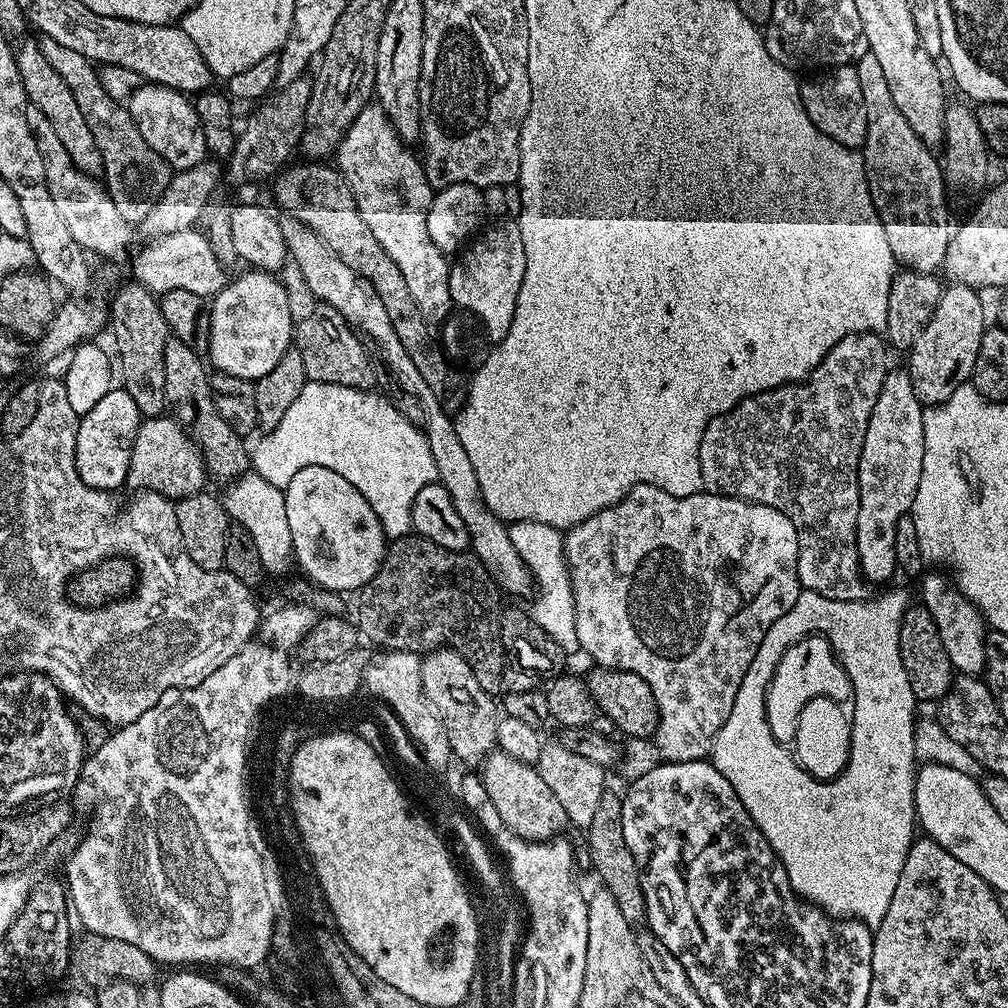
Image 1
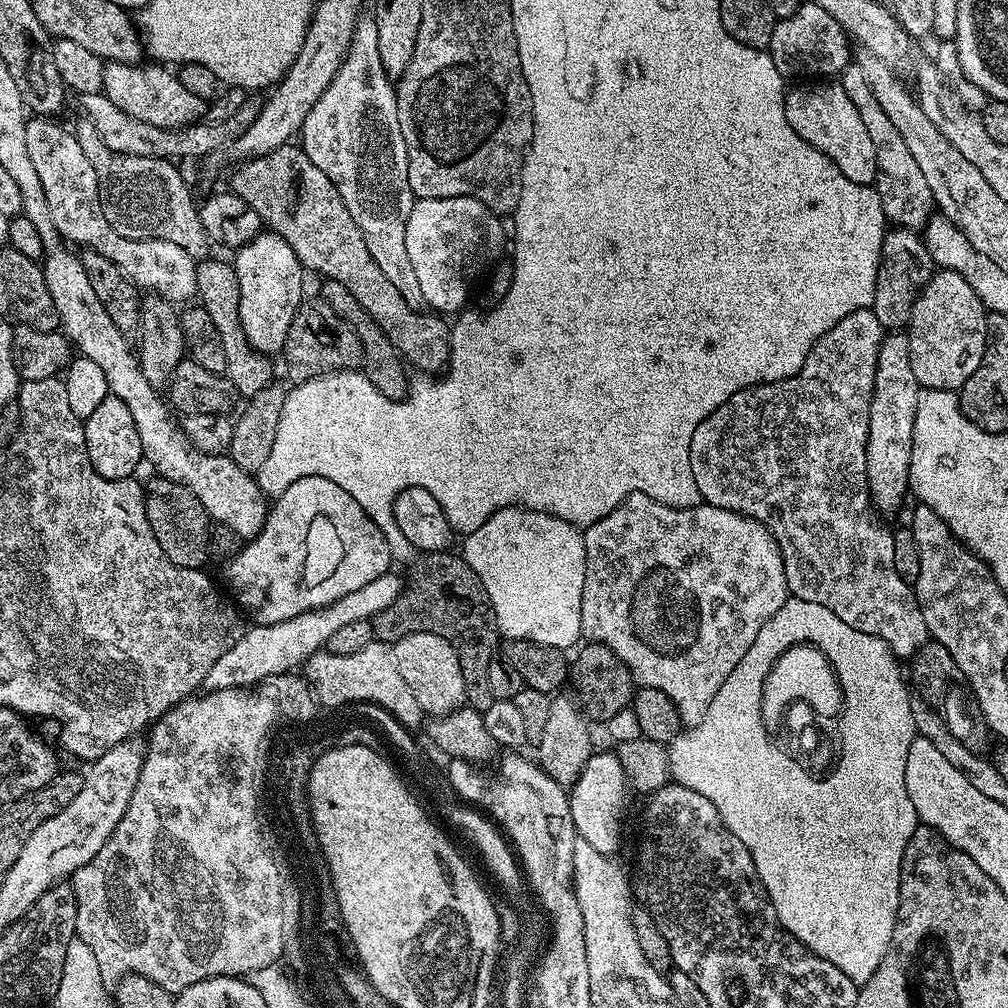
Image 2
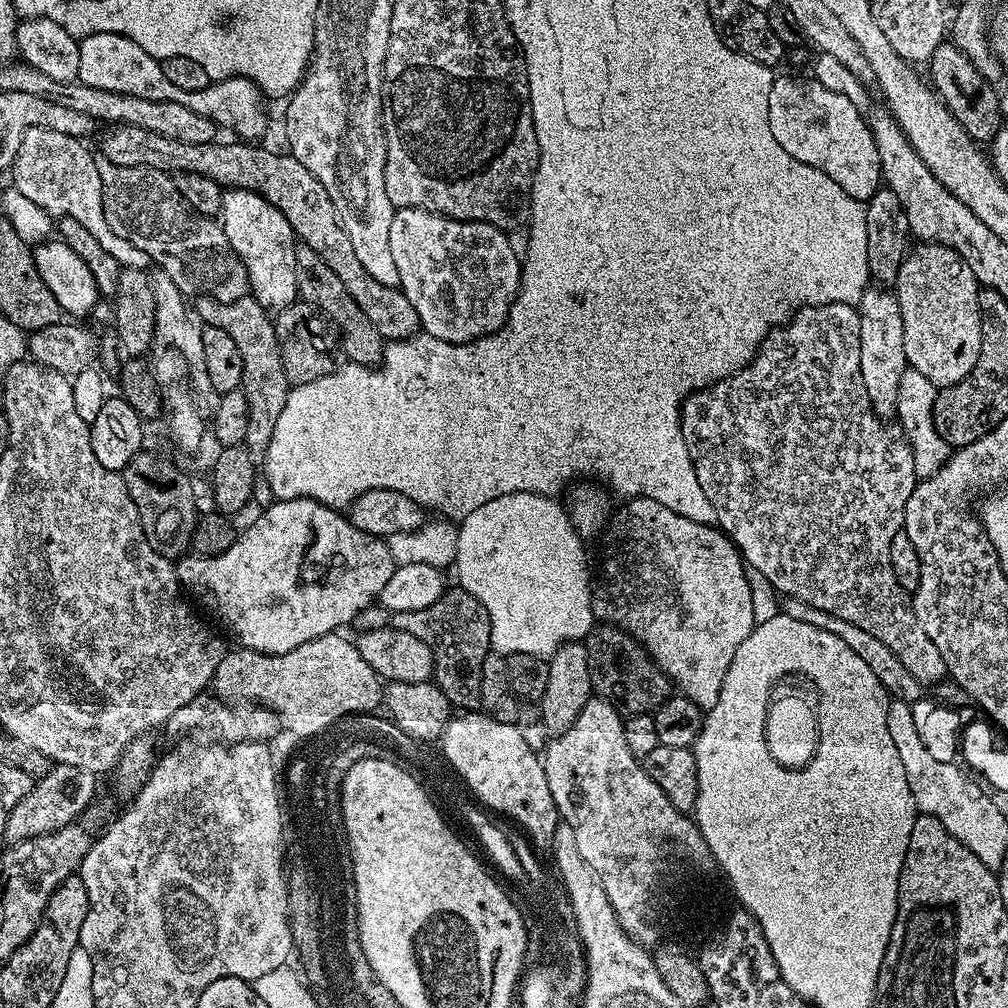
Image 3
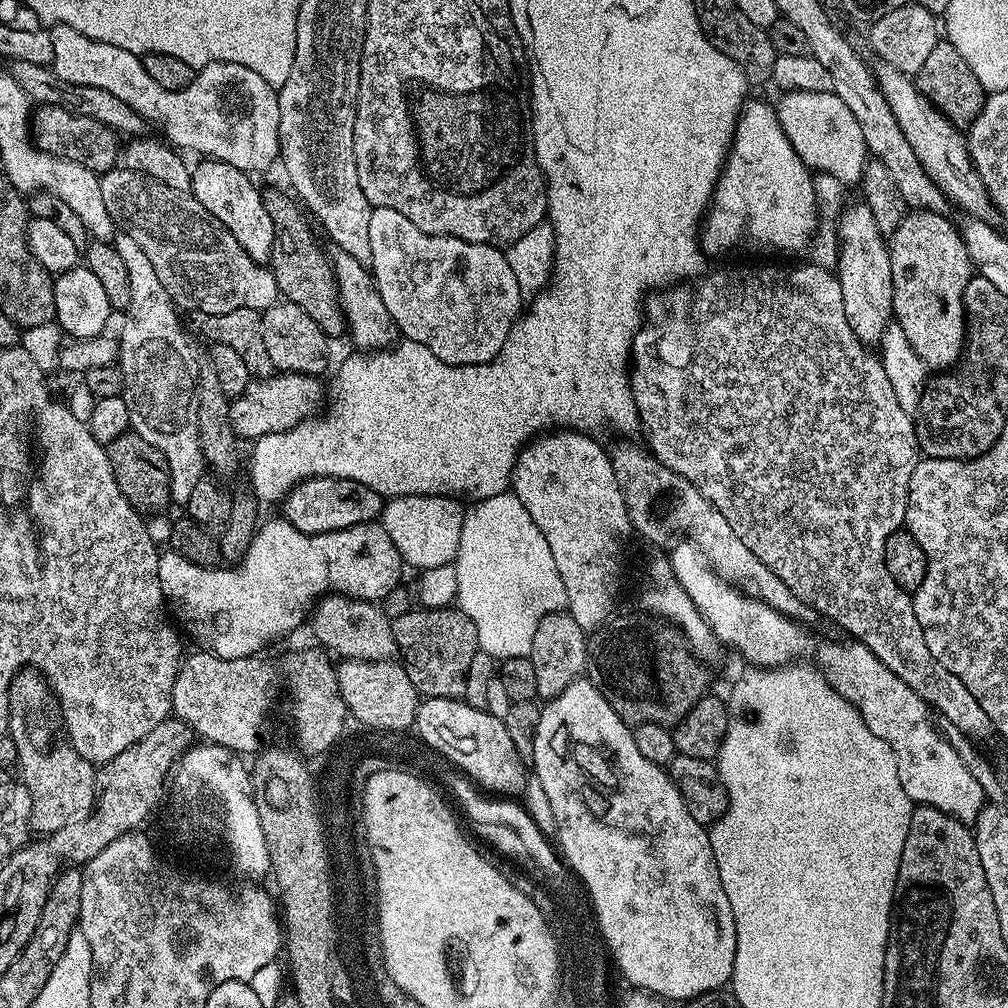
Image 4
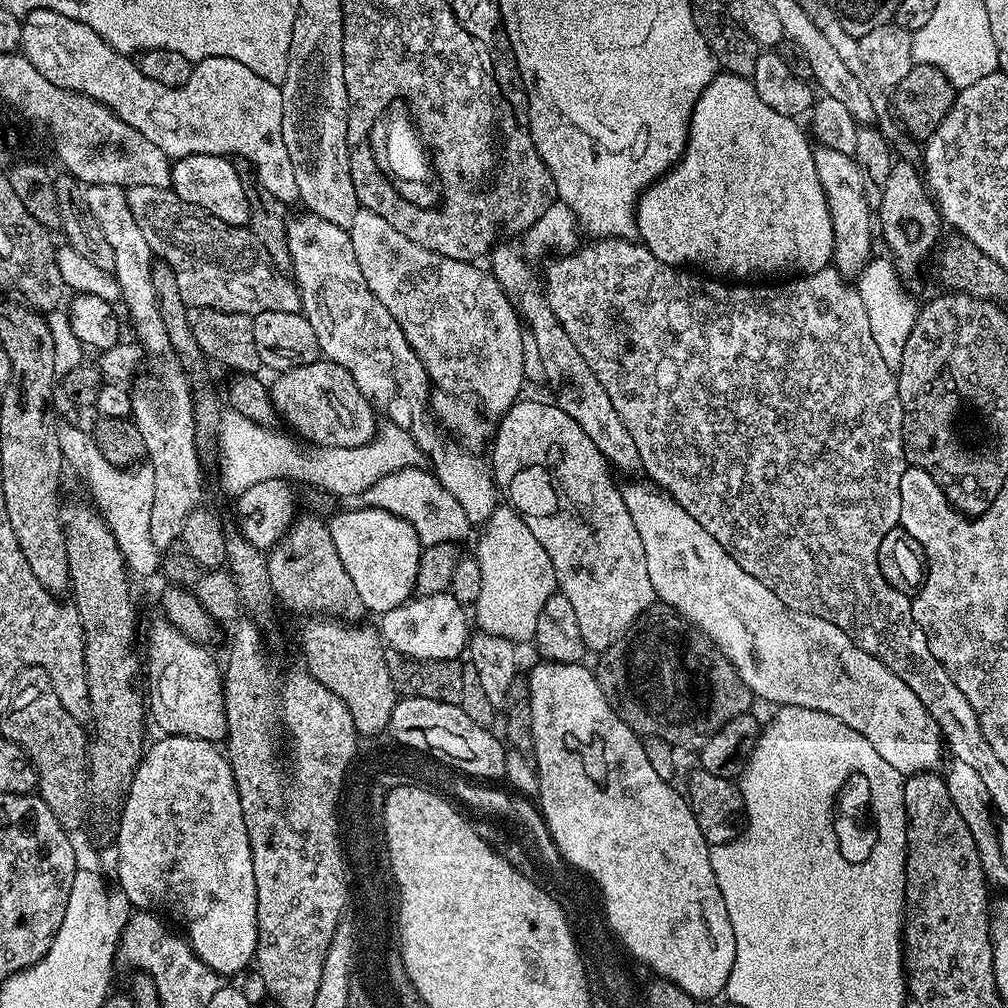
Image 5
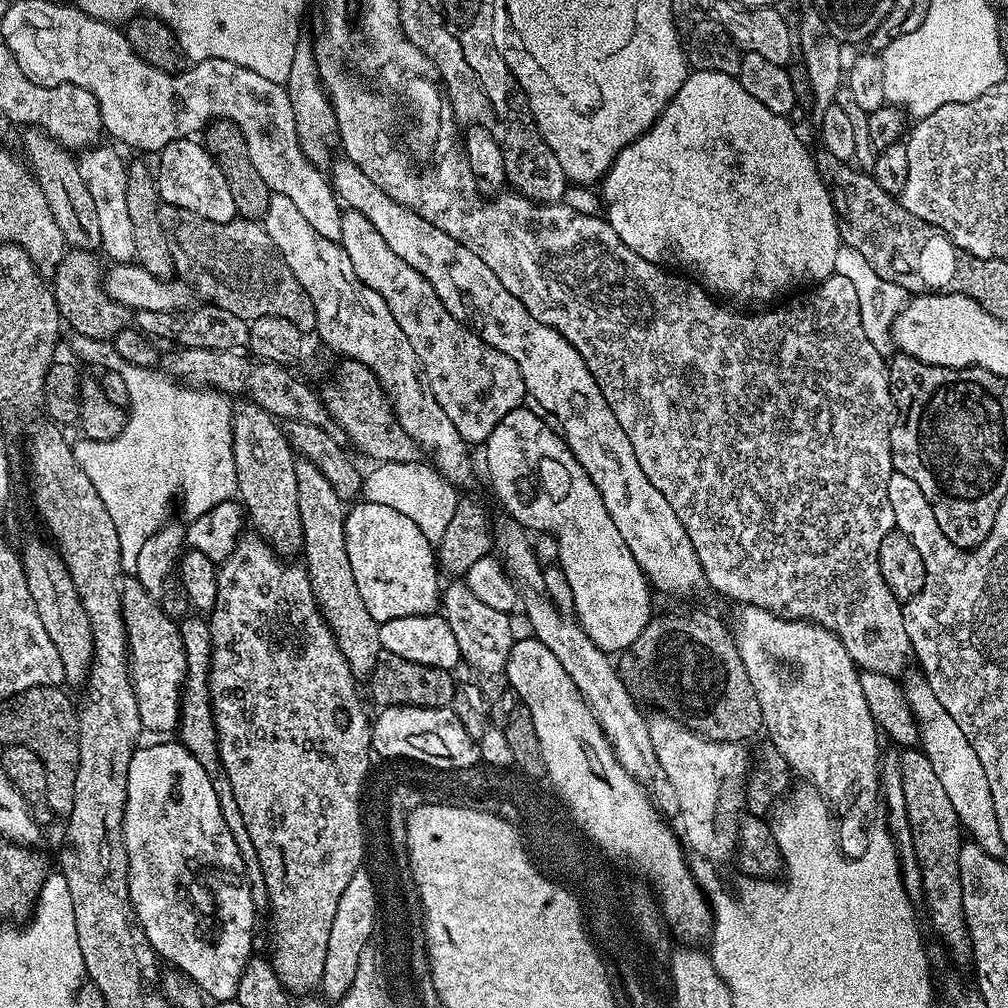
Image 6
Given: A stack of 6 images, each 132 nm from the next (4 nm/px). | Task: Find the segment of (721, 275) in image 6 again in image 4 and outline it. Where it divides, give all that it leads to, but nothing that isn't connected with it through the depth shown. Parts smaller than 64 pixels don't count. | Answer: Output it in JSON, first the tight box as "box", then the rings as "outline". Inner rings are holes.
{"box":[700,99,818,253],"outline":[[[749,99],[740,111],[728,159],[720,171],[716,188],[712,191],[712,202],[702,221],[700,243],[705,253],[800,252],[817,235],[816,220],[818,205],[813,173],[804,165],[802,158],[798,158],[798,150],[790,146],[790,138],[786,138],[778,122],[775,107],[764,100]]]}

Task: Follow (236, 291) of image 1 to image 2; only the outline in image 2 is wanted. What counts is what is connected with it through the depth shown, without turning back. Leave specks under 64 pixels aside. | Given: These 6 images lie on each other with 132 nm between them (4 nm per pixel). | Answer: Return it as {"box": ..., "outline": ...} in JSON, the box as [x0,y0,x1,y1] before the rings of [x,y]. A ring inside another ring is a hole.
{"box":[234,230,306,353],"outline":[[[271,230],[261,231],[251,244],[244,245],[235,256],[234,267],[240,291],[240,321],[244,333],[260,352],[279,353],[286,342],[290,322],[294,322],[294,314],[301,300],[305,299],[302,278],[306,269],[292,247]]]}

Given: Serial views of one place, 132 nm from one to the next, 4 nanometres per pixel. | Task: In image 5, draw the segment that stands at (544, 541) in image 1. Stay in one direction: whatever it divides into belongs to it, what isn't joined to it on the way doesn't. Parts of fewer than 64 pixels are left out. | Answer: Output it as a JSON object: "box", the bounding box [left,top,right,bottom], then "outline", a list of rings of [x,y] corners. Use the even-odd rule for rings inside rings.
{"box":[474,505,557,644],"outline":[[[499,505],[487,523],[483,525],[481,532],[476,549],[474,549],[482,575],[481,589],[474,605],[475,623],[477,620],[477,627],[481,631],[506,638],[512,643],[522,644],[526,641],[529,643],[536,637],[538,616],[542,612],[542,607],[557,591],[553,562],[538,538],[530,532],[525,520],[511,505]]]}

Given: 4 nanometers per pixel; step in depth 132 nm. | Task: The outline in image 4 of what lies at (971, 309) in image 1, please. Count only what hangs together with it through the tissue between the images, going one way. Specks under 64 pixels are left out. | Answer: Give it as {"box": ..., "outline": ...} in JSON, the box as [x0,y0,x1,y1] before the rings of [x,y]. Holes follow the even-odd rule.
{"box":[887,210,974,370],"outline":[[[908,210],[901,218],[898,228],[894,229],[887,241],[890,254],[890,274],[894,282],[892,315],[895,323],[906,330],[910,346],[922,358],[922,362],[932,370],[948,370],[964,354],[966,343],[966,321],[964,318],[964,291],[966,282],[974,274],[970,254],[960,236],[960,229],[948,221],[943,212]]]}

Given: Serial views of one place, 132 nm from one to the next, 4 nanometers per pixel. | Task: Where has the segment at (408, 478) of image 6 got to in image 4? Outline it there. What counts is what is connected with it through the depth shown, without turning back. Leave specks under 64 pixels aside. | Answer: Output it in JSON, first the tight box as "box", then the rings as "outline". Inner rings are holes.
{"box":[380,495,465,571],"outline":[[[406,495],[391,497],[384,505],[381,512],[380,525],[394,546],[400,552],[400,557],[410,567],[415,570],[424,571],[433,569],[436,566],[444,566],[453,563],[459,548],[461,527],[463,525],[465,511],[457,499],[447,496],[426,496],[426,495]]]}

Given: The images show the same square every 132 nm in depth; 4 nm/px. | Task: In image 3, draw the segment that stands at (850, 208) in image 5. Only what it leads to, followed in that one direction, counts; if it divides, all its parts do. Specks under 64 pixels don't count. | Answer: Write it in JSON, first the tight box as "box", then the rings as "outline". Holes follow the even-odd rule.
{"box":[858,286,908,418],"outline":[[[869,286],[862,294],[858,311],[860,314],[862,386],[866,386],[866,394],[877,416],[892,418],[896,414],[898,382],[902,382],[902,374],[908,367],[904,331],[902,330],[902,310],[896,301],[895,291],[884,286]]]}

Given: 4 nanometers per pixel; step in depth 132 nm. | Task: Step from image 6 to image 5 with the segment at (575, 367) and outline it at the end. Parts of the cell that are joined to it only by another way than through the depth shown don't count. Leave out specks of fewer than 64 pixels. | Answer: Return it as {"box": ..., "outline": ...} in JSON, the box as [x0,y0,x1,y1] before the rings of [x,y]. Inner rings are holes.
{"box":[620,483,944,778],"outline":[[[625,483],[620,493],[626,502],[626,510],[630,510],[630,518],[634,518],[638,538],[642,538],[642,550],[646,550],[646,570],[650,574],[650,586],[654,586],[657,601],[711,638],[718,650],[726,654],[734,670],[738,670],[753,697],[760,699],[761,696],[772,706],[802,706],[838,718],[850,729],[862,734],[870,746],[906,778],[914,773],[935,771],[940,766],[938,764],[944,755],[940,728],[906,682],[880,659],[862,650],[832,622],[786,606],[774,590],[762,586],[758,578],[746,574],[746,570],[730,558],[728,551],[710,534],[706,534],[706,530],[702,530],[702,526],[698,526],[686,510],[682,510],[675,498],[651,483],[643,483]]]}

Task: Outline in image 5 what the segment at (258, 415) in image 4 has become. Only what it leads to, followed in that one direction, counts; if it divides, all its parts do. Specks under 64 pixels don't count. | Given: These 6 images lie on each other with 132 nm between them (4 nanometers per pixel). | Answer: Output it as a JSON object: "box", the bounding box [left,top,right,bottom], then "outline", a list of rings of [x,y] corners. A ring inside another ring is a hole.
{"box":[270,358,378,448],"outline":[[[321,358],[310,362],[310,366],[298,366],[281,372],[275,378],[276,381],[271,381],[270,393],[277,417],[281,421],[285,420],[290,427],[296,428],[297,432],[306,439],[303,441],[309,445],[318,448],[353,448],[370,442],[376,435],[378,431],[377,409],[372,401],[362,394],[362,390],[358,390],[358,382],[350,378],[350,370],[342,370],[342,366],[338,366],[332,360]]]}

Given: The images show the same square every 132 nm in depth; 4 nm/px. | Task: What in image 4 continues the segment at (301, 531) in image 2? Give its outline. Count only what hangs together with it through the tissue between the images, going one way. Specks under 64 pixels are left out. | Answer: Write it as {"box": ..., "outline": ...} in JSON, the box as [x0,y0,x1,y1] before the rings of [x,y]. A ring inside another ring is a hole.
{"box":[158,520,406,658],"outline":[[[267,520],[257,527],[246,554],[235,566],[203,568],[171,550],[160,552],[158,582],[162,582],[167,607],[179,627],[185,633],[188,631],[200,643],[197,645],[203,651],[218,658],[254,656],[263,653],[263,648],[271,640],[288,636],[303,620],[305,623],[316,601],[329,594],[380,602],[386,594],[390,594],[390,590],[401,587],[400,571],[405,570],[406,564],[390,540],[390,535],[379,523],[359,524],[326,534],[306,534],[298,531],[289,520]]]}

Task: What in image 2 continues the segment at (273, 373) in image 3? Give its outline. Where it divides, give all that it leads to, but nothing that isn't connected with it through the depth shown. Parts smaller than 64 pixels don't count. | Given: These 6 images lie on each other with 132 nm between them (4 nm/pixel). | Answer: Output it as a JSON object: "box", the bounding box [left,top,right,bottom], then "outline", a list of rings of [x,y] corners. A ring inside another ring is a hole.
{"box":[196,258,273,398],"outline":[[[204,258],[196,265],[196,296],[199,307],[210,314],[214,327],[222,337],[222,347],[226,350],[226,373],[229,382],[241,397],[247,398],[258,394],[260,390],[273,383],[272,364],[265,353],[254,348],[244,333],[240,321],[240,291],[238,290],[238,274],[231,263],[224,260]]]}

